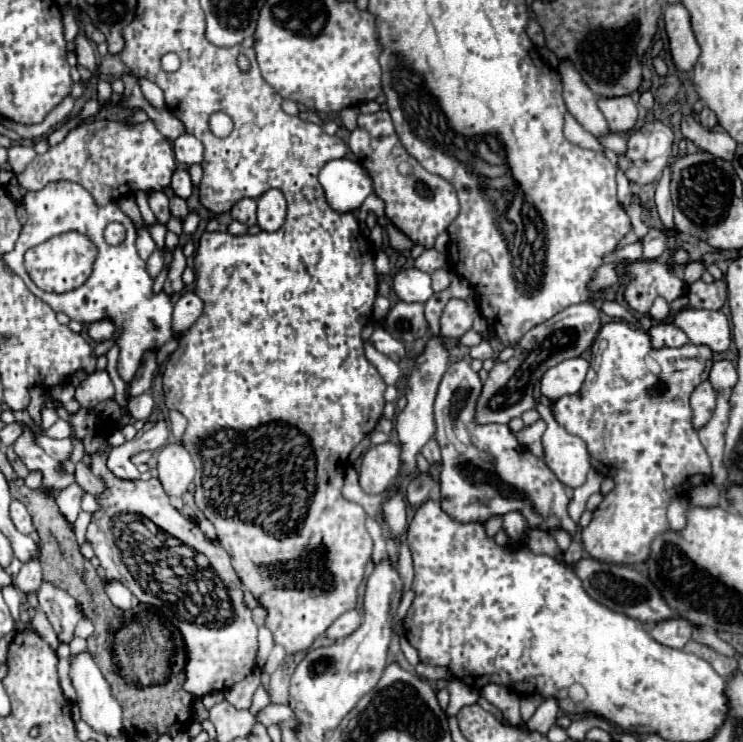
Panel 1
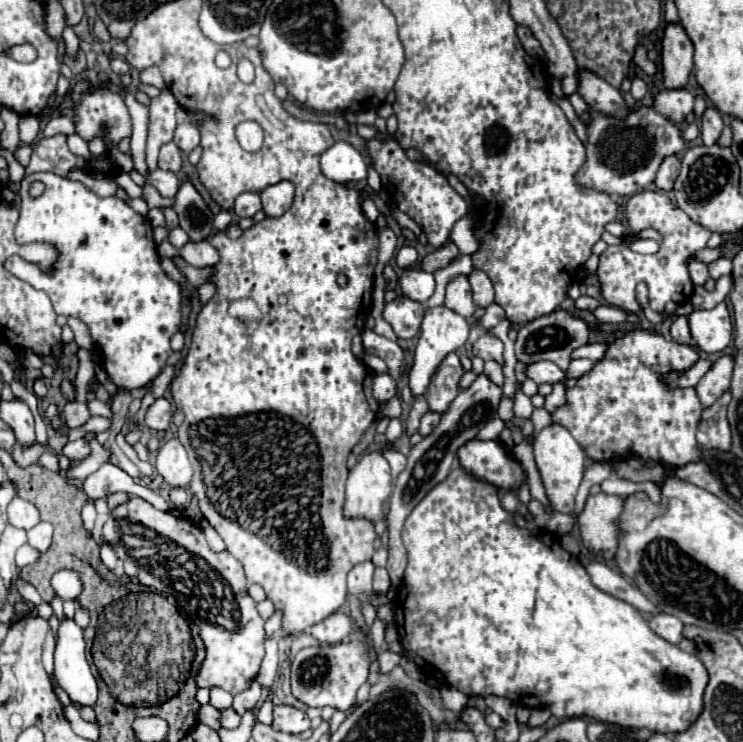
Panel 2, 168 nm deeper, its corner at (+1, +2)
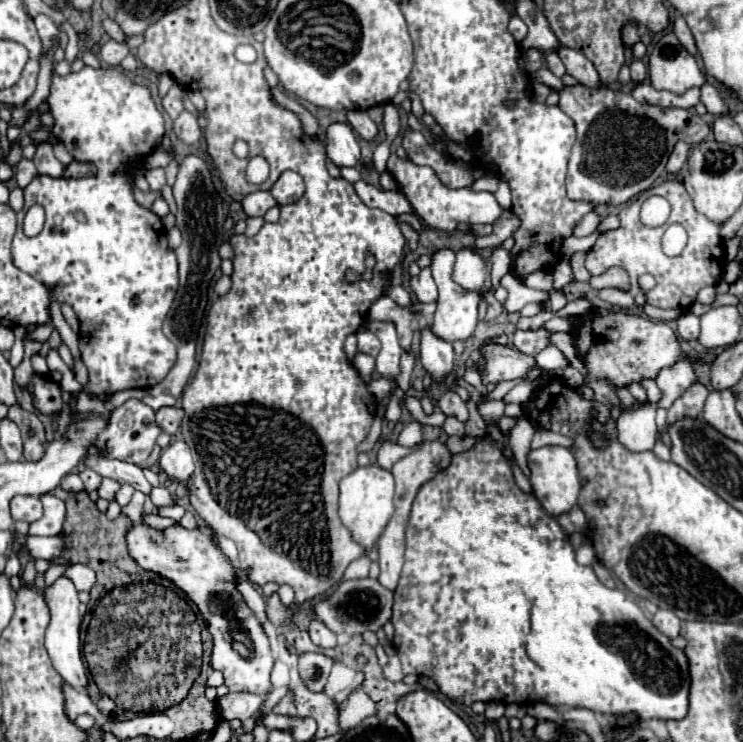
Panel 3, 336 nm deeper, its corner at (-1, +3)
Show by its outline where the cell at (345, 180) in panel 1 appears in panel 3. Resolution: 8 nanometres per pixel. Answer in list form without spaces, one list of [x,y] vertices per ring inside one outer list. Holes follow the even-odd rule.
[[[334,122],[328,126],[326,154],[336,166],[356,166],[360,162],[358,138],[348,122]]]

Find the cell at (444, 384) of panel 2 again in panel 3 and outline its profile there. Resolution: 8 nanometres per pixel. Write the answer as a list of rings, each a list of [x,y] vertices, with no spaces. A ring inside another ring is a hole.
[[[430,326],[420,334],[420,360],[422,366],[432,374],[436,382],[442,382],[454,370],[454,350],[452,344],[436,336]]]

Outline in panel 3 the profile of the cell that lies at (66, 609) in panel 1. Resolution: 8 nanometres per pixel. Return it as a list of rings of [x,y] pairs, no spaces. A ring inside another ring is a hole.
[[[72,564],[66,572],[64,572],[64,576],[68,576],[74,584],[76,584],[76,588],[78,590],[90,590],[92,588],[92,584],[94,584],[94,570],[90,570],[88,566],[84,566],[84,564]]]

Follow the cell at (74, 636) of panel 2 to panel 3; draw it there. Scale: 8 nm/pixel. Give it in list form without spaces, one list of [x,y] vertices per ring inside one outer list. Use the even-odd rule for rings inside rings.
[[[60,576],[52,586],[44,588],[44,600],[50,608],[50,624],[46,628],[46,650],[48,656],[58,670],[58,674],[74,688],[84,688],[88,684],[88,674],[86,666],[82,660],[82,646],[80,646],[80,600],[78,600],[78,590],[74,588],[72,580],[66,576]]]

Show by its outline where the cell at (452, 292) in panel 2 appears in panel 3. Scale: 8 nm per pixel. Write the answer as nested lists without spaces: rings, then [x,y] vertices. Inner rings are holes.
[[[460,248],[456,252],[456,264],[452,278],[462,288],[482,288],[488,276],[486,258],[476,248]]]

